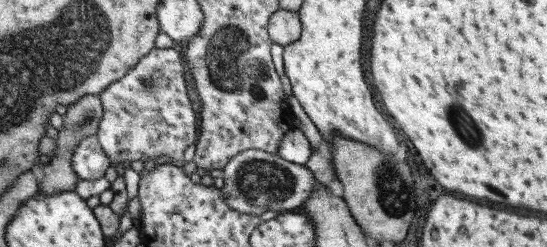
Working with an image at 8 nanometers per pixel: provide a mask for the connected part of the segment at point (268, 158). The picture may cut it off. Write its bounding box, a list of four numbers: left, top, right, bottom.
[220,150,317,216]

